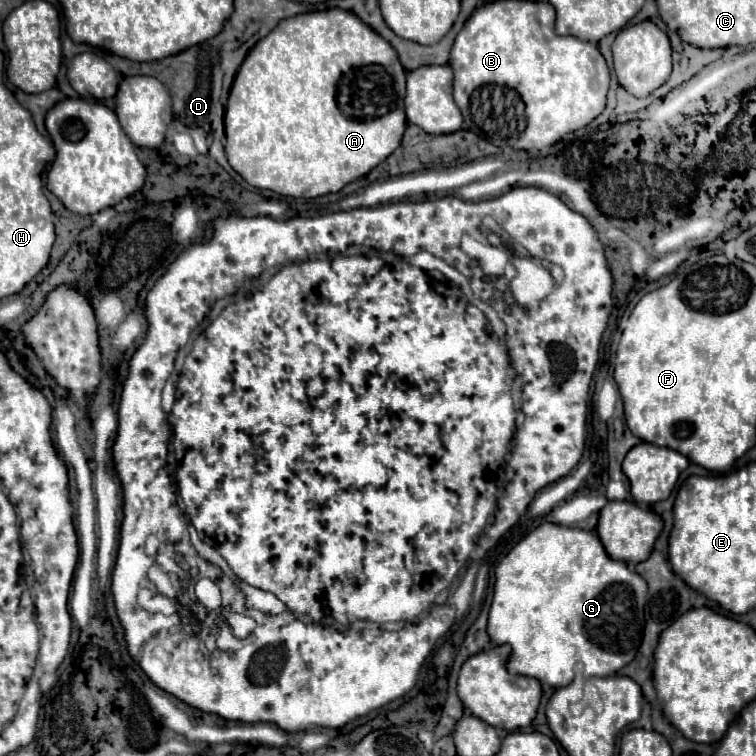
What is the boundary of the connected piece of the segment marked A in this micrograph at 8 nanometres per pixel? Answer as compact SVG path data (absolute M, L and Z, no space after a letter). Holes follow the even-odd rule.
M330 8L282 20L248 52L234 78L224 118L230 166L250 186L266 188L282 196L316 198L338 192L358 176L368 174L400 146L406 130L400 88L400 82L406 82L404 76L406 70L394 48L352 12ZM354 68L358 68L358 74L366 74L366 112L360 110L362 116L358 120L344 116L336 104L338 80Z

